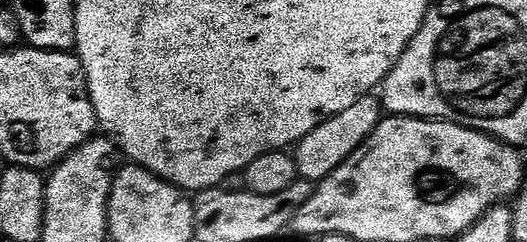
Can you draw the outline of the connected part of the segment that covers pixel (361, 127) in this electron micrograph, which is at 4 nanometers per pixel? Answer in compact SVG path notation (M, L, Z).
M369 96L358 100L358 104L350 104L346 112L338 112L338 116L327 118L307 134L295 147L296 172L303 181L319 184L326 176L333 174L360 145L368 139L382 121L382 102L379 97Z

